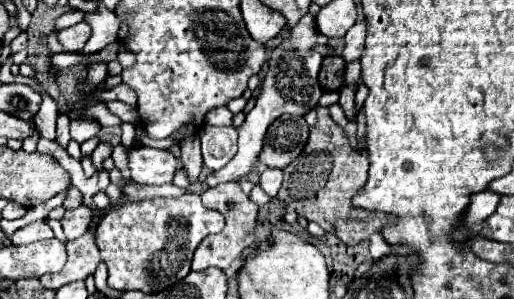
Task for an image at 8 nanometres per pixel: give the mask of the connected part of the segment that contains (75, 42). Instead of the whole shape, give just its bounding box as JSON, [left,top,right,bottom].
[58,21,92,53]

